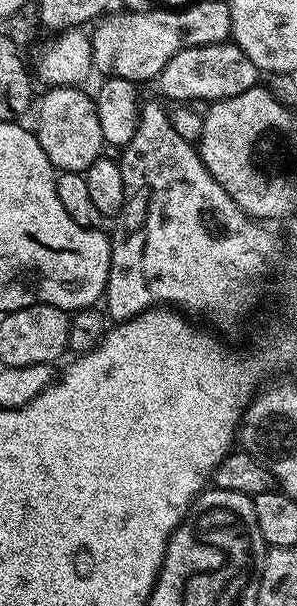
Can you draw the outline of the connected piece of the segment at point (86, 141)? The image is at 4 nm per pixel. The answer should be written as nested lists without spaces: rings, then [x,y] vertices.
[[[76,85],[46,88],[46,93],[42,97],[40,94],[36,106],[37,141],[43,151],[47,151],[47,159],[51,159],[53,168],[63,173],[84,173],[91,167],[91,163],[95,163],[97,157],[102,156],[106,148],[103,127],[99,127],[97,102],[83,90],[85,89]]]

